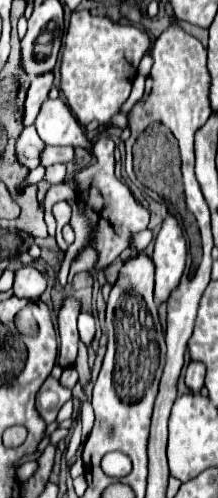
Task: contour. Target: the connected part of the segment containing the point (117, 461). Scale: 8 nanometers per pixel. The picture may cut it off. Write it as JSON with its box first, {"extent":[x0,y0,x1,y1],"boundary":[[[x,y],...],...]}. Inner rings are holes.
{"extent":[101,451,131,477],"boundary":[[[113,451],[103,457],[101,467],[105,467],[105,473],[111,477],[125,477],[131,471],[131,459],[125,453]]]}

